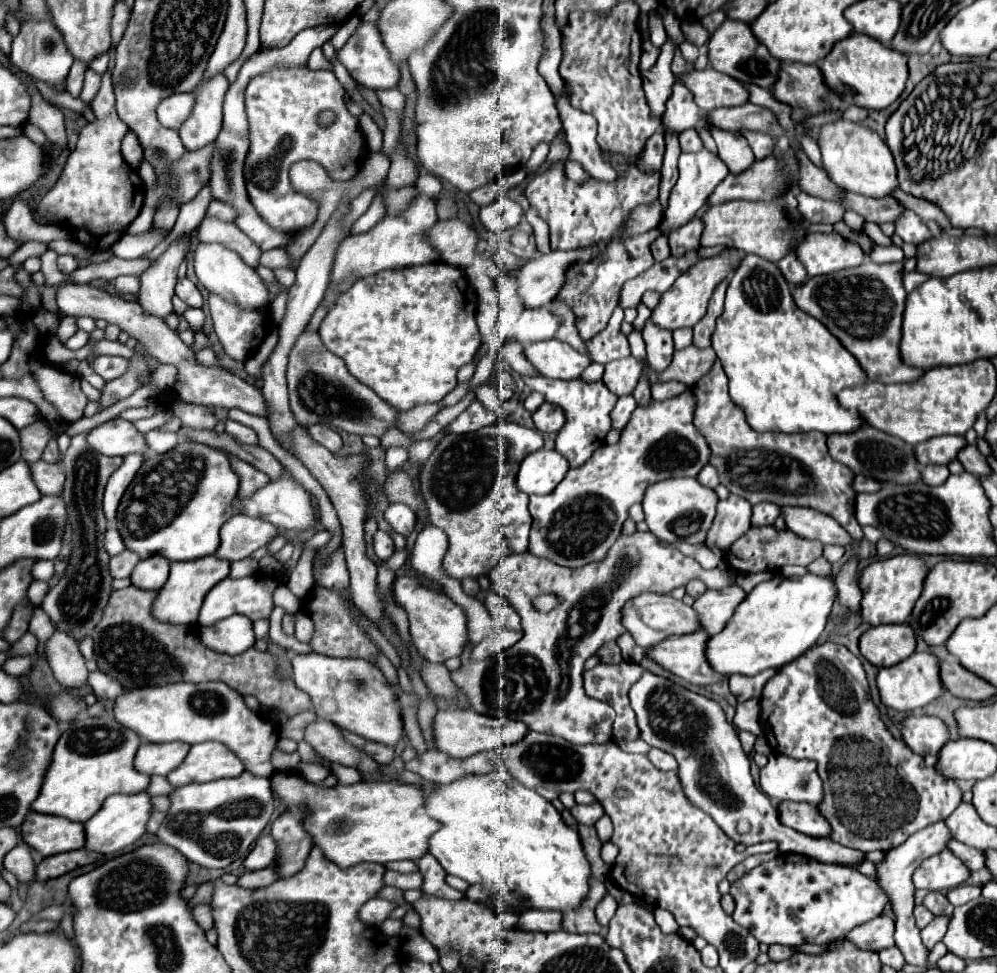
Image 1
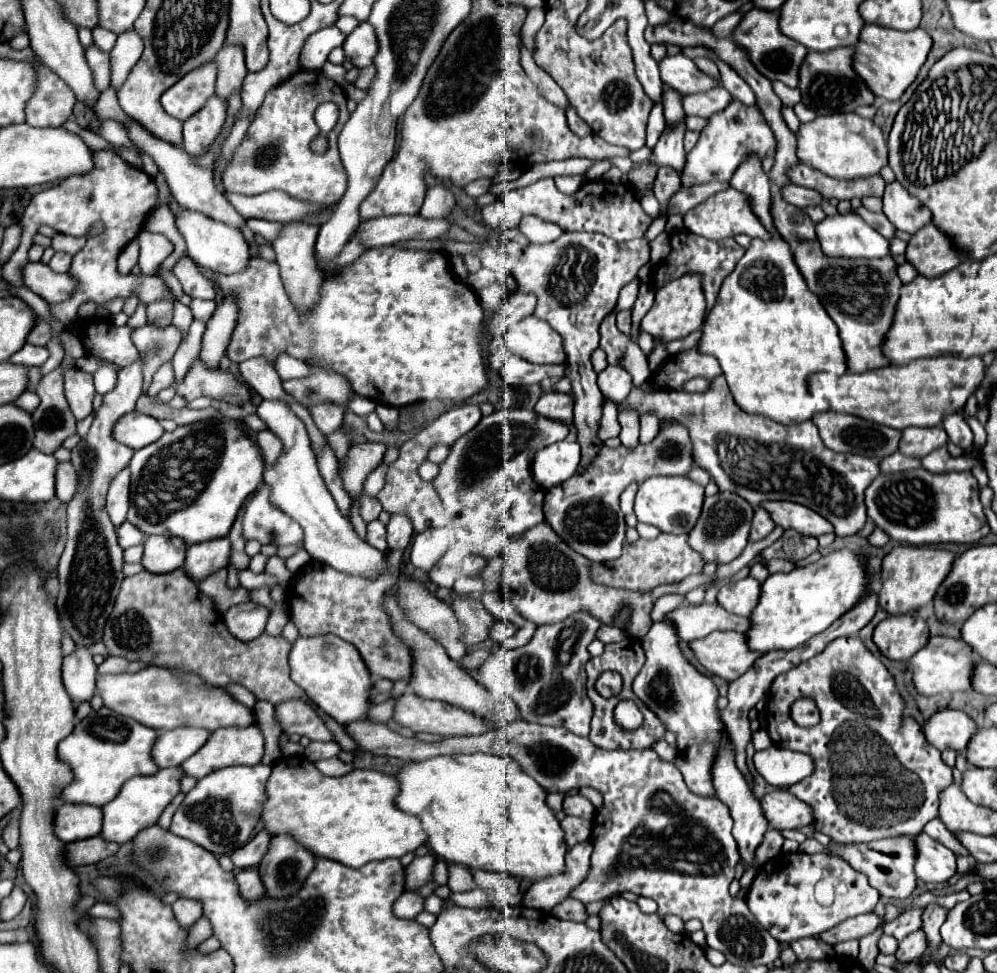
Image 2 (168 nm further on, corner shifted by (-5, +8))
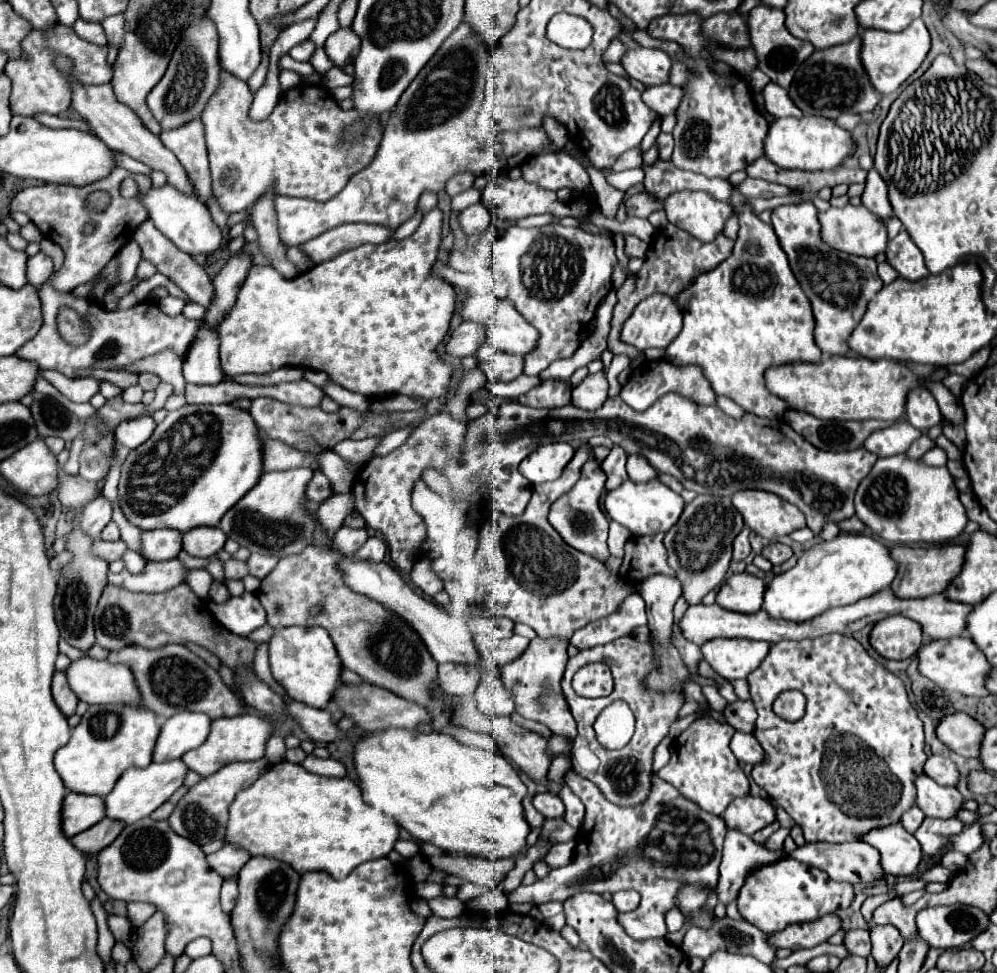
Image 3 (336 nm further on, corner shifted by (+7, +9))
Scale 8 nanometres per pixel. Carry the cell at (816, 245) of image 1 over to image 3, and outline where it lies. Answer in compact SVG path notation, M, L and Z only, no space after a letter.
M847 205L841 211L835 211L835 207L831 207L831 209L833 211L827 209L825 213L819 213L821 239L829 247L833 247L837 251L843 251L843 253L849 253L849 255L863 255L863 257L875 257L877 253L885 251L885 247L887 247L887 229L869 209L865 209L863 205L861 207Z

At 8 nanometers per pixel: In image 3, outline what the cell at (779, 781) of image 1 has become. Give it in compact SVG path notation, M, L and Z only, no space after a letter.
M735 733L731 739L731 751L737 757L739 763L749 763L749 765L757 765L765 761L765 753L761 749L761 745L755 741L753 735L747 733Z

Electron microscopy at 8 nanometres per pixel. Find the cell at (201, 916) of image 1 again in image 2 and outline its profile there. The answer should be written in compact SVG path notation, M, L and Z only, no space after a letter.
M201 918L199 922L195 922L195 926L189 930L187 936L187 948L197 948L203 940L207 940L211 936L211 924L207 918Z

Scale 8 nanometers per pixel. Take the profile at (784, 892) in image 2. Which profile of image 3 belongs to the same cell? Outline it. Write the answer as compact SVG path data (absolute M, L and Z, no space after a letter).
M787 855L775 863L753 869L743 883L737 901L743 919L751 921L765 935L773 935L789 925L815 921L823 915L835 913L837 909L847 909L851 907L853 897L855 893L851 883L831 881L831 877L827 877L825 871L809 867L807 863L801 863Z

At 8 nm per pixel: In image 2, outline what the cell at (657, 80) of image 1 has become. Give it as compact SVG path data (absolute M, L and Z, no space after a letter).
M655 104L653 110L651 110L651 116L649 116L649 124L647 124L647 142L645 142L645 146L649 150L655 148L655 142L659 140L659 134L663 134L663 130L665 130L663 106L661 104Z

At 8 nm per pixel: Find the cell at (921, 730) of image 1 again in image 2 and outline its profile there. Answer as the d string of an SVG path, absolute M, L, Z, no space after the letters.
M939 710L925 722L923 732L937 750L949 748L961 752L969 746L977 724L961 710Z

